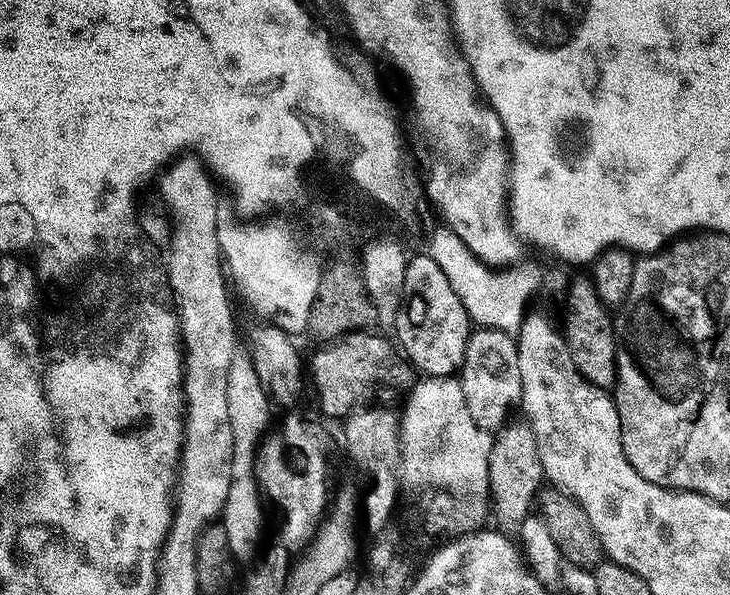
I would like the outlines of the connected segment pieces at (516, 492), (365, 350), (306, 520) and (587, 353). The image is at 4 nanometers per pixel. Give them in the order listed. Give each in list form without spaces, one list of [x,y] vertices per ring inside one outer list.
[[[523,419],[515,420],[499,429],[488,455],[490,516],[492,512],[496,519],[495,527],[505,534],[519,533],[523,520],[533,511],[538,493],[546,480],[542,458],[538,458],[538,442],[534,438],[534,430]]]
[[[372,330],[347,332],[339,340],[330,340],[317,347],[320,349],[312,356],[310,384],[316,387],[320,408],[326,415],[344,418],[361,402],[375,401],[372,400],[375,396],[381,396],[384,399],[381,401],[392,402],[388,400],[394,399],[396,392],[404,394],[411,389],[414,383],[412,364],[398,355],[391,339],[383,340],[376,334]]]
[[[288,416],[276,428],[271,427],[258,445],[254,476],[265,531],[276,534],[284,548],[307,548],[332,496],[330,442],[323,426],[300,416]]]
[[[573,275],[568,281],[568,289],[564,300],[564,324],[562,320],[562,331],[564,333],[564,341],[570,350],[570,358],[574,358],[574,366],[578,370],[578,374],[582,374],[582,378],[586,378],[586,382],[597,384],[598,387],[605,390],[615,389],[616,386],[616,332],[612,329],[613,313],[610,311],[609,305],[602,302],[602,298],[598,298],[598,290],[594,290],[591,279],[587,275]]]

